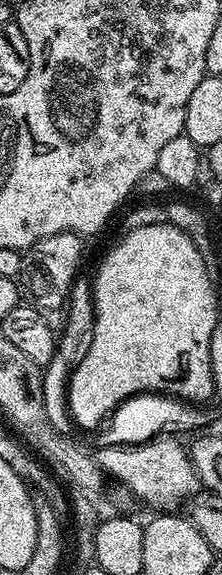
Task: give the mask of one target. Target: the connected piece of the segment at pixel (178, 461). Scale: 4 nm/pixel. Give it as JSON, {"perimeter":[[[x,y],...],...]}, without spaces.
{"perimeter":[[[155,438],[137,446],[108,445],[99,447],[96,463],[107,477],[119,480],[125,491],[155,504],[158,510],[174,510],[177,504],[185,505],[199,491],[200,481],[190,462],[190,453],[174,440]]]}

